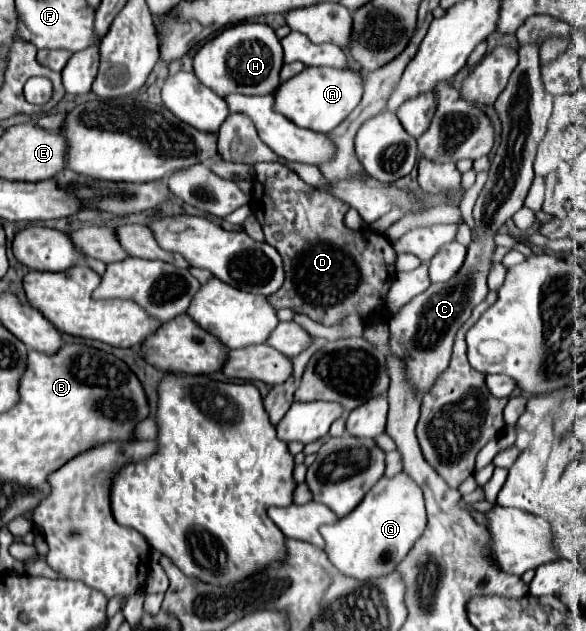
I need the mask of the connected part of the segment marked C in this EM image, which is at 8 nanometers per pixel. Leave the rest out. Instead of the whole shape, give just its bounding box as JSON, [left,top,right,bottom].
[388,44,544,394]

